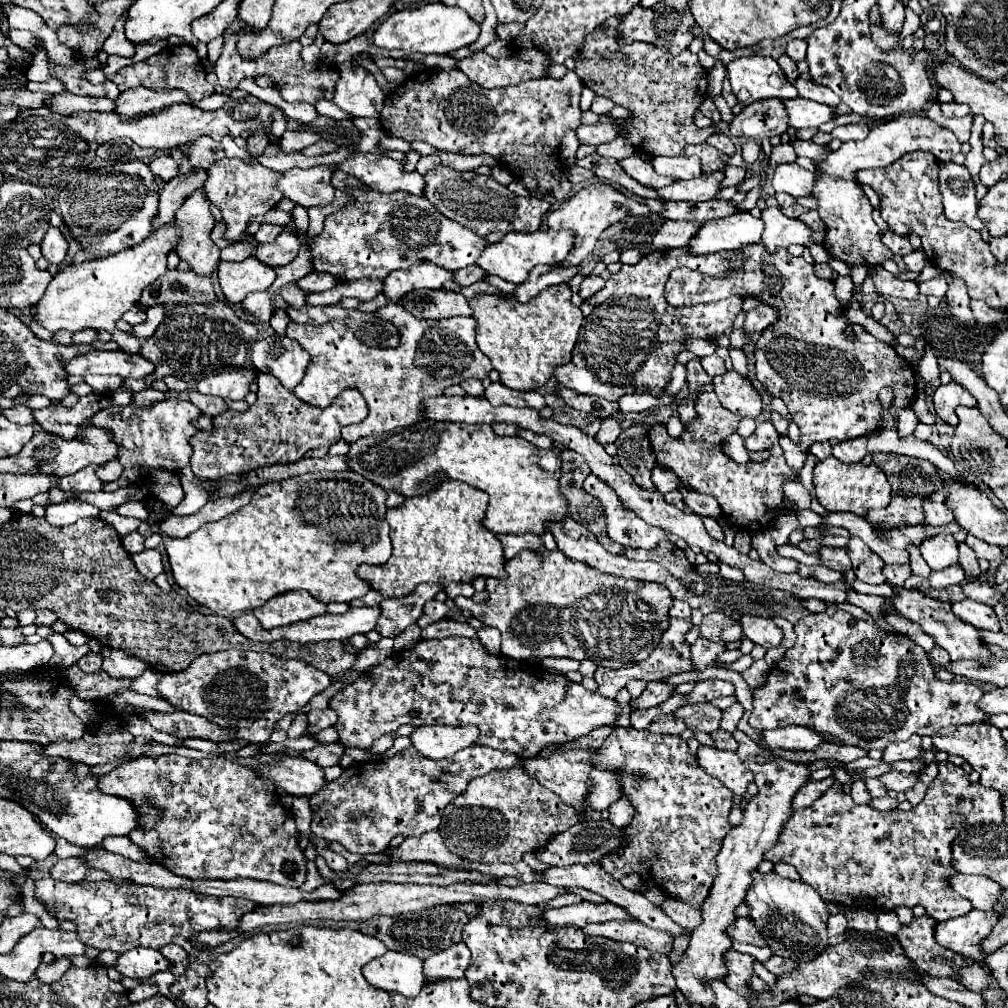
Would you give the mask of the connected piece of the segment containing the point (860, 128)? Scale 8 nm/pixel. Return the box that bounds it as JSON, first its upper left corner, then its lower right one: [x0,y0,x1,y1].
[831,123,869,141]

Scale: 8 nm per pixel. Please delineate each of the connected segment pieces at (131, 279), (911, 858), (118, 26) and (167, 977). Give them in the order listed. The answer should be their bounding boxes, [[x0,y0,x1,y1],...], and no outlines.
[[33,223,181,353],[765,761,1003,921],[103,15,135,57],[141,971,176,1001]]

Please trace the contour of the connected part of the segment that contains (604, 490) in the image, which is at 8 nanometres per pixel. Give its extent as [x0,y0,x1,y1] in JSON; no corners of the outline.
[585,473,665,549]

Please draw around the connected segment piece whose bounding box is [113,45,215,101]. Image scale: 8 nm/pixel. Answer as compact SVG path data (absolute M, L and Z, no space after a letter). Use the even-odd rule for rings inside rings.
M167 45L163 47L157 55L131 65L123 67L113 75L113 83L119 87L119 91L135 89L135 87L147 87L153 91L163 91L163 89L185 89L191 99L205 99L215 93L213 85L205 79L205 69L201 65L201 59L197 57L195 49L191 45Z

